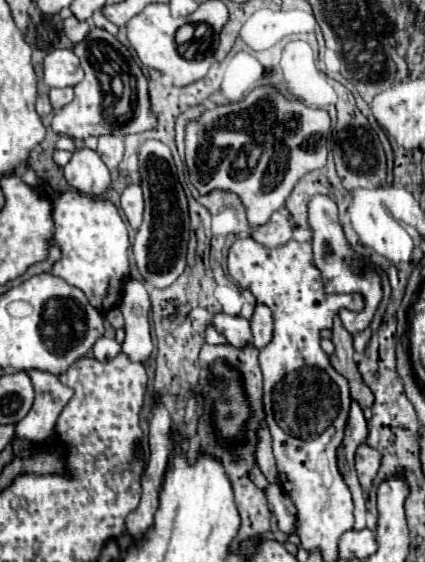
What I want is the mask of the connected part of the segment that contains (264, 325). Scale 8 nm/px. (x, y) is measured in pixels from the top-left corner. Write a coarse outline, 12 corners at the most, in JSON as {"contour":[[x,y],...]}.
{"contour":[[256,304],[250,328],[252,344],[262,350],[272,340],[272,312]]}

